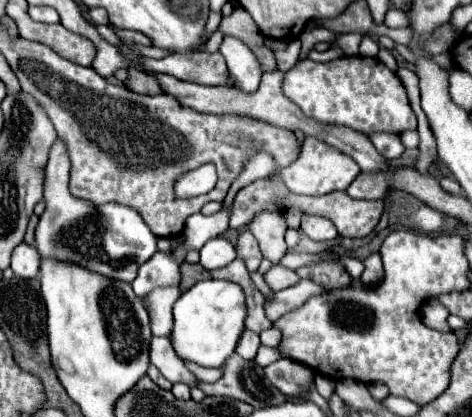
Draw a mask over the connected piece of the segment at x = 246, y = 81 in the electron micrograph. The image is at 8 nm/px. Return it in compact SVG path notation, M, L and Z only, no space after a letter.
M234 36L224 38L224 42L220 46L220 54L228 62L230 76L234 76L234 86L248 94L256 92L260 86L260 78L264 74L256 54L242 40L238 40Z

